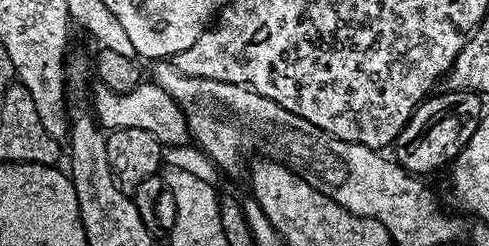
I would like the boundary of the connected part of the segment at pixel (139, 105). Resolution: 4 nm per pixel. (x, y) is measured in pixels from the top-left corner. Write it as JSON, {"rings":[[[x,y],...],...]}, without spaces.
{"rings":[[[145,80],[127,92],[110,91],[107,84],[96,83],[93,90],[94,119],[104,131],[113,129],[148,130],[164,146],[184,146],[190,141],[187,119],[176,100],[165,90]]]}

